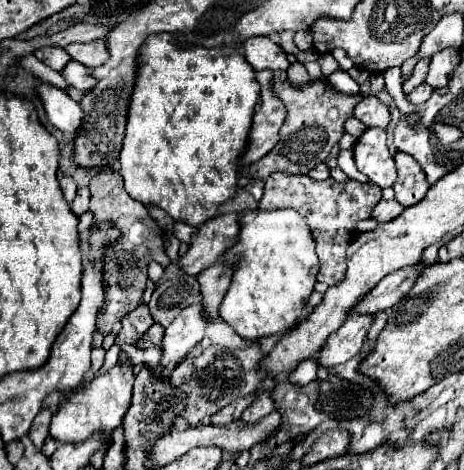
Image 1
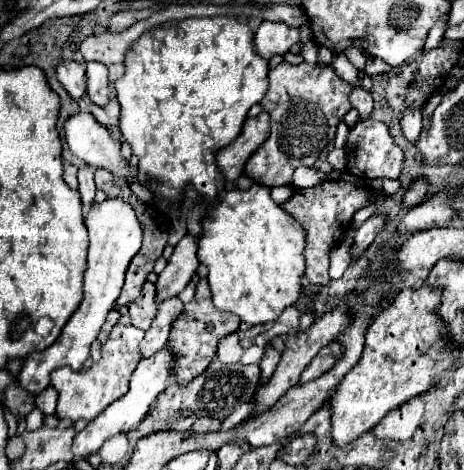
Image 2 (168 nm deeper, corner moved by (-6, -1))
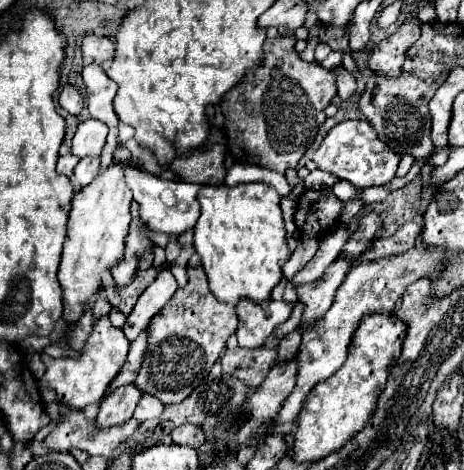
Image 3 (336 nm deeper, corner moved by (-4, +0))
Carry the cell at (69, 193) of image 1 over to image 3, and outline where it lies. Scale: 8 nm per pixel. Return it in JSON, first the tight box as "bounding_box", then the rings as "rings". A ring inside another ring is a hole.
{"bounding_box":[56,153,80,177],"rings":[[[72,153],[62,155],[62,157],[58,159],[58,167],[56,167],[56,171],[62,173],[62,175],[66,175],[66,177],[72,177],[72,171],[74,171],[74,167],[76,167],[78,161],[80,161],[80,159],[78,159],[76,155],[72,155]]]}

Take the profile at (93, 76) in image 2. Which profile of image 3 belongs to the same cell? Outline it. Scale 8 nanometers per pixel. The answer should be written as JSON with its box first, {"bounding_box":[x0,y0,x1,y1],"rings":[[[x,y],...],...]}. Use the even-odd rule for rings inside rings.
{"bounding_box":[82,63,118,173],"rings":[[[90,63],[82,69],[82,79],[84,79],[84,87],[86,87],[90,115],[94,119],[106,123],[110,129],[108,143],[106,143],[104,155],[102,155],[102,165],[99,168],[99,173],[101,173],[106,167],[112,165],[110,155],[118,145],[118,117],[112,109],[112,99],[116,95],[116,83],[104,73],[104,69],[100,65],[94,65],[94,63]]]}

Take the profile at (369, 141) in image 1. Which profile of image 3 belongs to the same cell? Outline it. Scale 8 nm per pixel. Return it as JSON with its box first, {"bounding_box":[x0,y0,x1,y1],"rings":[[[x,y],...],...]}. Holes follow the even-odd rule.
{"bounding_box":[314,121,400,187],"rings":[[[344,121],[338,123],[322,141],[320,149],[314,153],[314,161],[320,169],[336,175],[338,179],[350,181],[356,187],[370,187],[370,185],[386,185],[396,177],[396,169],[400,163],[400,155],[392,151],[374,127],[368,121]]]}

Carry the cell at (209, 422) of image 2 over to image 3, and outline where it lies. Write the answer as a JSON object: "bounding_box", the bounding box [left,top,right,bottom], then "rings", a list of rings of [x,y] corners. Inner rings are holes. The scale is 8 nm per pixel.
{"bounding_box":[170,425,206,449],"rings":[[[180,425],[178,429],[174,429],[174,431],[170,433],[170,437],[172,437],[174,443],[190,445],[190,447],[194,447],[194,449],[198,449],[200,445],[204,445],[204,441],[206,441],[206,435],[204,435],[202,429],[196,427],[196,425]]]}

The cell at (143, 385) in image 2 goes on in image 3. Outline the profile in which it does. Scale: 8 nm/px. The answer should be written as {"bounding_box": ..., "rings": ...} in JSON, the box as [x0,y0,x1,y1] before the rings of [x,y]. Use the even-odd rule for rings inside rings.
{"bounding_box":[96,383,144,429],"rings":[[[134,383],[118,387],[114,393],[110,393],[100,403],[100,413],[96,417],[96,427],[98,429],[110,429],[110,427],[126,423],[132,417],[134,407],[136,407],[136,403],[140,401],[142,395],[144,393]]]}

